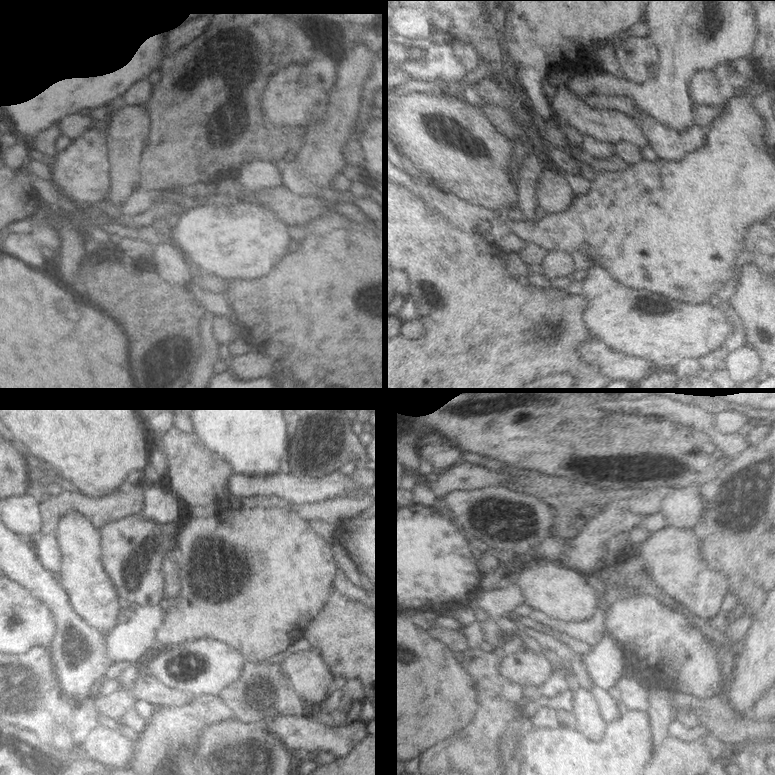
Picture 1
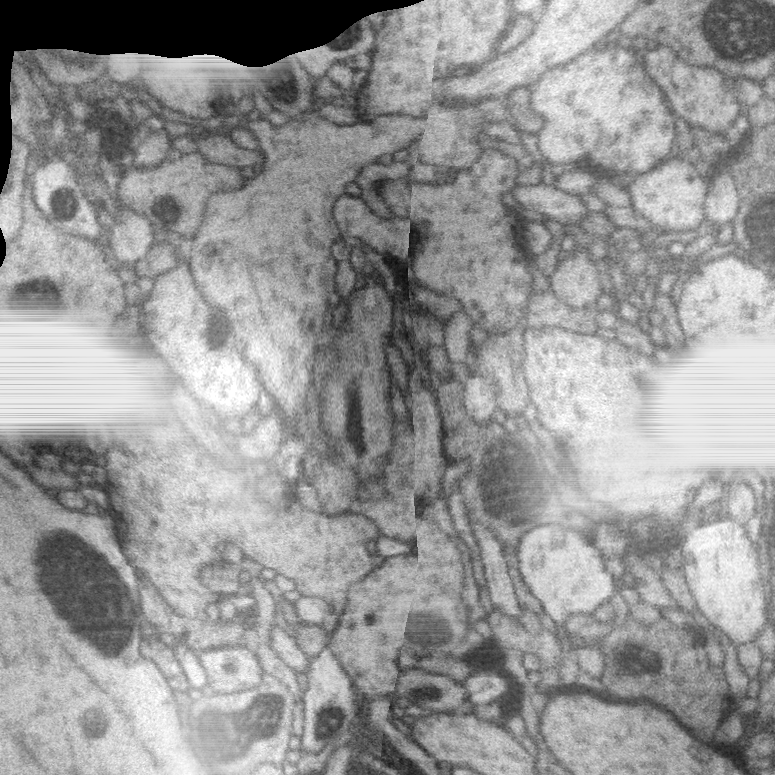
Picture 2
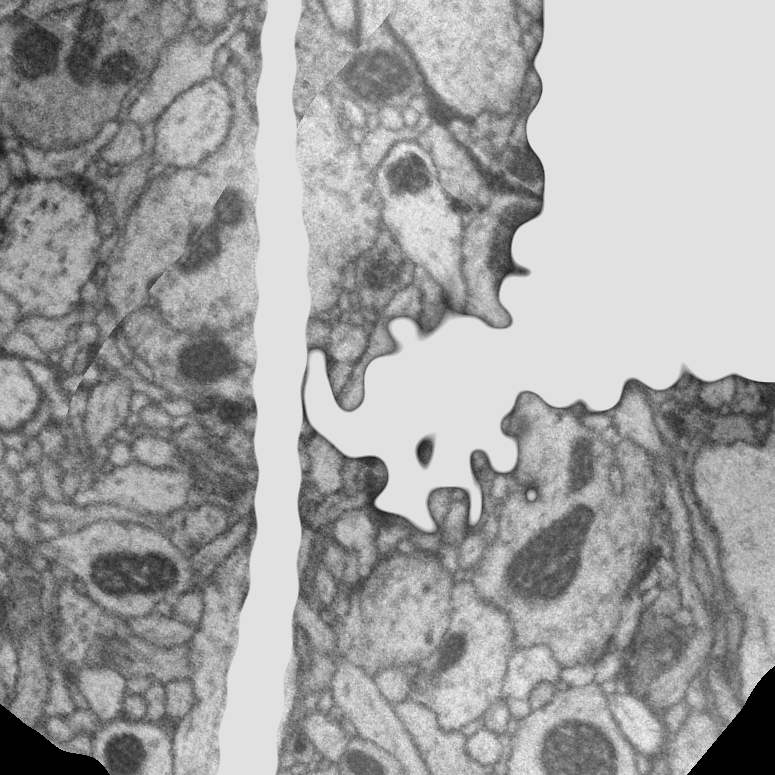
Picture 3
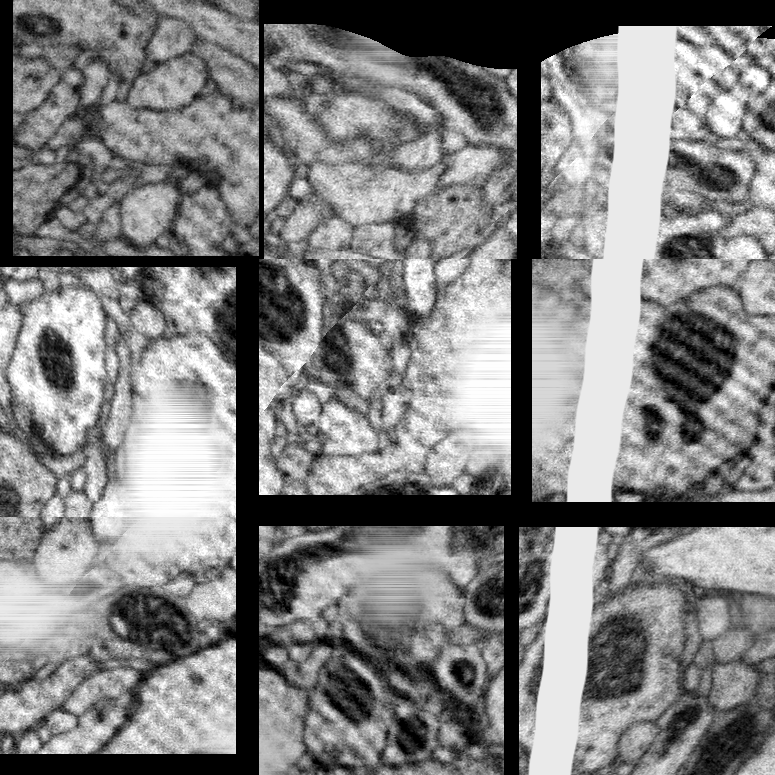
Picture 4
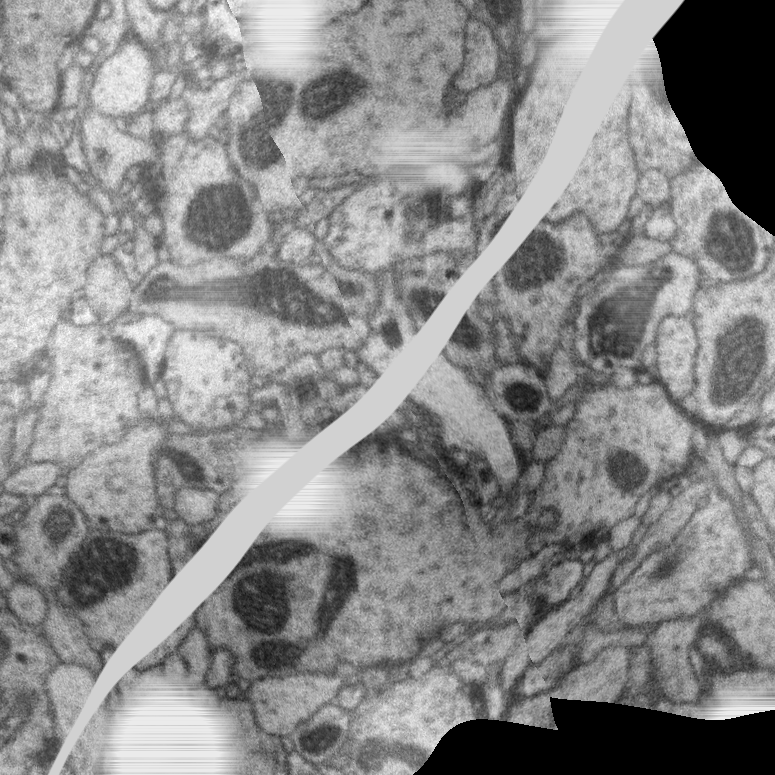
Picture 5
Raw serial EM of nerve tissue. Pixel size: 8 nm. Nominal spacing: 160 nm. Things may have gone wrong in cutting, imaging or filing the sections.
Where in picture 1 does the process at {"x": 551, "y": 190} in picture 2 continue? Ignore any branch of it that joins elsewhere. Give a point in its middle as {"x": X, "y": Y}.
{"x": 589, "y": 721}

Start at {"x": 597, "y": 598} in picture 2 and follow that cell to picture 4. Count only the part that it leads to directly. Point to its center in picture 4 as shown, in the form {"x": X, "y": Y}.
{"x": 292, "y": 581}

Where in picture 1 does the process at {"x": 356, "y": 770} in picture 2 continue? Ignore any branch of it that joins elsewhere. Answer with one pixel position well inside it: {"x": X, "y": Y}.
{"x": 80, "y": 652}

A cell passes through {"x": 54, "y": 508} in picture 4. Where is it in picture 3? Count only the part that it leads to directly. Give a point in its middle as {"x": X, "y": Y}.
{"x": 59, "y": 164}

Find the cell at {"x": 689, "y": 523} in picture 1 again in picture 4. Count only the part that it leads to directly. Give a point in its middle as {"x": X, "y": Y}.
{"x": 96, "y": 75}

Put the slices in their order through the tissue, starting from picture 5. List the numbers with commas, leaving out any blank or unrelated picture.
5, 4, 3, 1, 2

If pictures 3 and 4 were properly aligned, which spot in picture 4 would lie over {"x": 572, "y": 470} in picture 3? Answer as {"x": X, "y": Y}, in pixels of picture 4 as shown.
{"x": 643, "y": 443}

